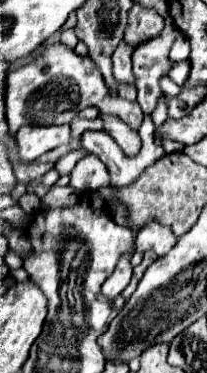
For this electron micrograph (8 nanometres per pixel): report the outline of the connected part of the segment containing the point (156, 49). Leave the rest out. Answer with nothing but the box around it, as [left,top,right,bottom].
[131,17,177,113]

